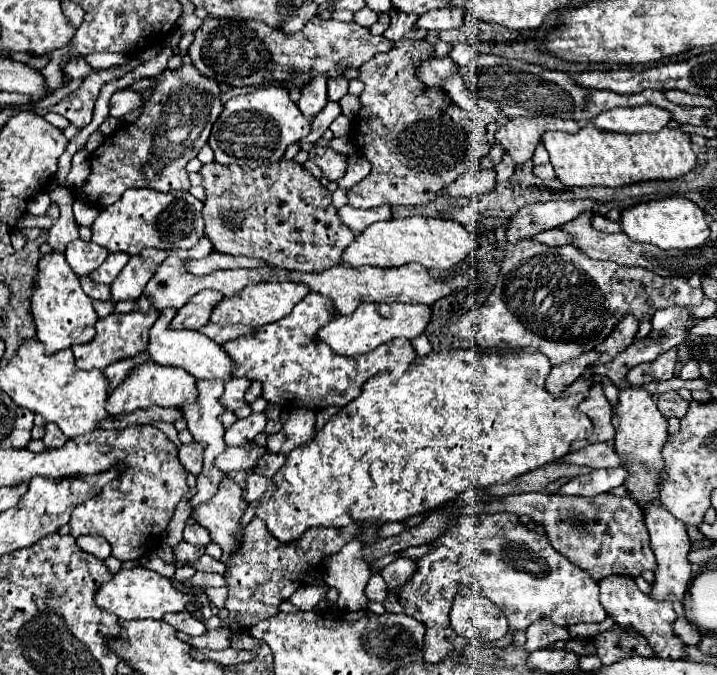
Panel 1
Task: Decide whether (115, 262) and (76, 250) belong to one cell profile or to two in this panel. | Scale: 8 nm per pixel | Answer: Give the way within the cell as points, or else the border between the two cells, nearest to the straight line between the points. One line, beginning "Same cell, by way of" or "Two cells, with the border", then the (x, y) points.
Two cells, with the border (90, 276), (91, 273), (95, 272), (95, 269), (98, 269), (107, 260), (107, 257), (110, 255), (110, 253)

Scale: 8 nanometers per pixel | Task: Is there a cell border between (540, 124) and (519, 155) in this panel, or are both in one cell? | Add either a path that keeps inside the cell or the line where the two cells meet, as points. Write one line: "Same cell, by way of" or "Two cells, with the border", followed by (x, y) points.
Same cell, by way of (527, 137)

